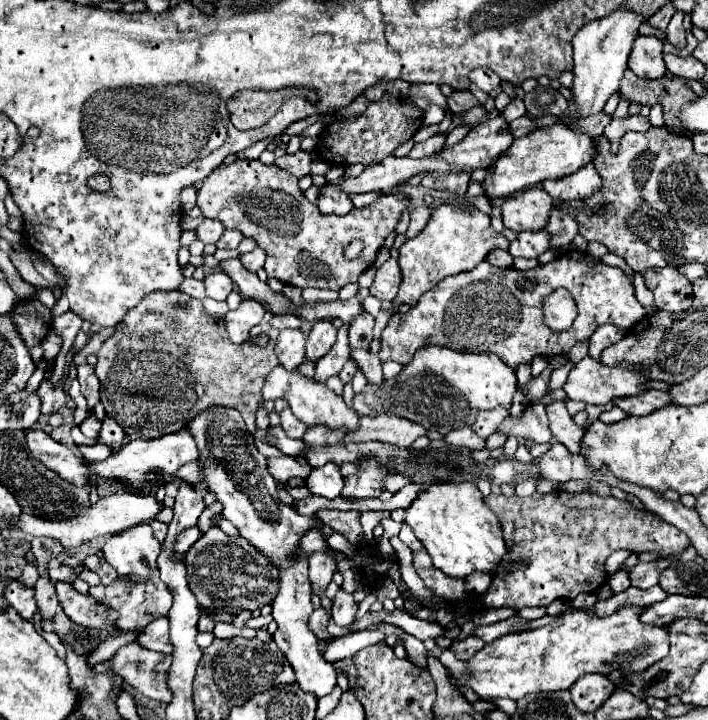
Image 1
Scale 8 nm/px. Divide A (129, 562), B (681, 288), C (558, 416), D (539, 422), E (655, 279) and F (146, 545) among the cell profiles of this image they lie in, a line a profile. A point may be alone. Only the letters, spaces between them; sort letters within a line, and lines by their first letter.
A F
B E
C
D

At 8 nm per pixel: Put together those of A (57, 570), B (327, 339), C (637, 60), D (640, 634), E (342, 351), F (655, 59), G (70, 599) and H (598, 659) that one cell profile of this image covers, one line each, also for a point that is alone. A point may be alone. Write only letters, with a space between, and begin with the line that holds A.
A
B
C F
D H
E
G

